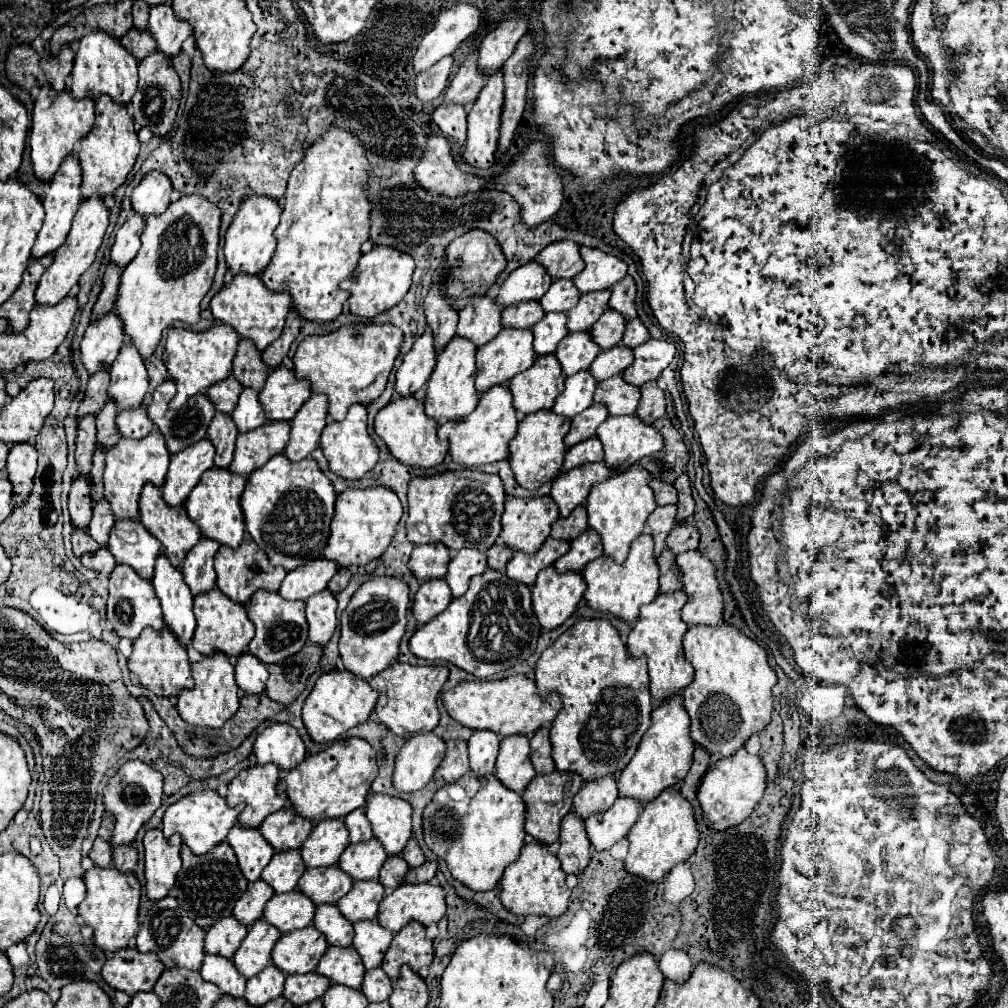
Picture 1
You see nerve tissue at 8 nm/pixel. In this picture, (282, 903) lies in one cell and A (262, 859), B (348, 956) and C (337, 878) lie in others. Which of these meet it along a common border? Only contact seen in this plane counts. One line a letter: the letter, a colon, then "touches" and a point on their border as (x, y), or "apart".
A: apart
B: apart
C: touches (306, 897)

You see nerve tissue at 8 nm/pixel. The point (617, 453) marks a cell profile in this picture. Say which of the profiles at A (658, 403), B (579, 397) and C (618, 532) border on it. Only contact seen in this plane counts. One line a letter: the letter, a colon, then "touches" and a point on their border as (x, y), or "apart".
A: touches (642, 421)
B: apart
C: touches (626, 468)

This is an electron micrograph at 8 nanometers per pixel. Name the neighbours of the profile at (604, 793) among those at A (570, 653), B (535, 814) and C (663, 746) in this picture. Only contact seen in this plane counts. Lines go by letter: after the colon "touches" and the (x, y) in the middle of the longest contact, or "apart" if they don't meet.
A: touches (601, 777)
B: touches (574, 796)
C: touches (616, 786)

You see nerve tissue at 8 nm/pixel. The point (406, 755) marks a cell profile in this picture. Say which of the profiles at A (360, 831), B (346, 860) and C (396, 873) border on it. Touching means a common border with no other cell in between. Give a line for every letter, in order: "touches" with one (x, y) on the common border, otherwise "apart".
A: apart
B: apart
C: apart

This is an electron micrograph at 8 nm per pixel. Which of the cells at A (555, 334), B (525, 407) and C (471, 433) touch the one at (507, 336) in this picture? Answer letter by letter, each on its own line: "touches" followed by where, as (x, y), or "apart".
A: touches (532, 343)
B: touches (522, 371)
C: touches (493, 387)

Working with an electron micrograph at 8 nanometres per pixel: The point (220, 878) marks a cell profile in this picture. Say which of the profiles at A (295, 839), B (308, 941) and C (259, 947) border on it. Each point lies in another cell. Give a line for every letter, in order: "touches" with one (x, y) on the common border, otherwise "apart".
A: apart
B: apart
C: apart

